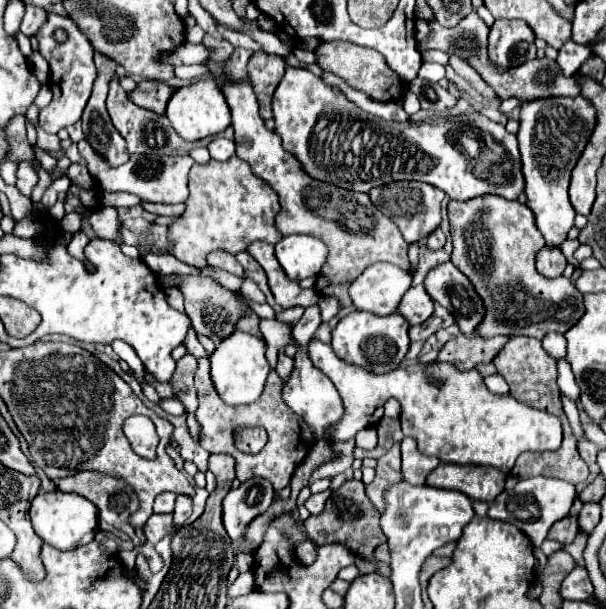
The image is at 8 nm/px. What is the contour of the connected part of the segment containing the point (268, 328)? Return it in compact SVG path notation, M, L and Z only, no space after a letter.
M276 319L260 321L260 331L262 331L267 344L265 355L271 369L275 369L278 352L282 347L294 345L297 350L299 349L299 344L292 337L292 327L294 325L284 325L282 321L276 321Z

